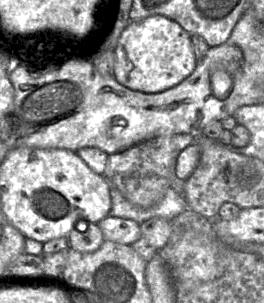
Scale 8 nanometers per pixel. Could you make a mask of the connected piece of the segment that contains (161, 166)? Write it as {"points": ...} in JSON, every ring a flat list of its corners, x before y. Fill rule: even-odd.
{"points":[[158,136,140,142,128,149,109,154,104,177,132,204,148,208,164,197,175,173,180,151,175,149,172,136]]}

